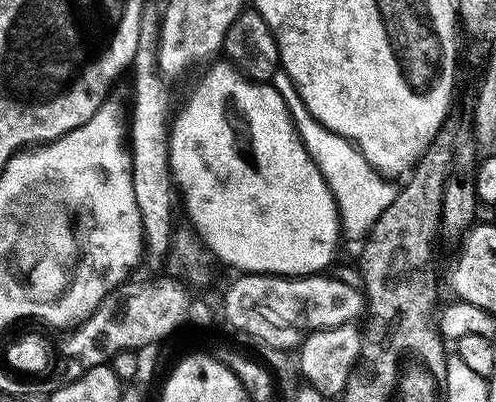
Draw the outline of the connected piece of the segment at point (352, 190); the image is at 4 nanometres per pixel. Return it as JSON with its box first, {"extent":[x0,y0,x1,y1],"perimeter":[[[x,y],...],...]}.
{"extent":[271,69,398,240],"perimeter":[[[278,69],[271,80],[272,85],[283,98],[289,107],[289,112],[297,125],[297,131],[301,134],[301,139],[305,142],[305,147],[309,150],[309,155],[317,163],[317,168],[323,173],[327,185],[333,194],[333,200],[337,202],[337,218],[341,221],[341,230],[346,236],[360,240],[369,234],[375,221],[383,217],[383,209],[395,201],[398,188],[392,187],[390,180],[381,172],[377,171],[363,157],[363,153],[355,144],[344,139],[342,135],[337,135],[331,129],[327,129],[312,115],[303,105],[303,101],[297,96],[295,85],[287,73]]]}

